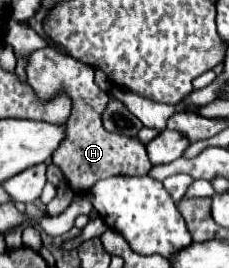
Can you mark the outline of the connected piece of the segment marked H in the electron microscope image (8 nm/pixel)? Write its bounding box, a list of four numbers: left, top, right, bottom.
[22,49,152,193]

